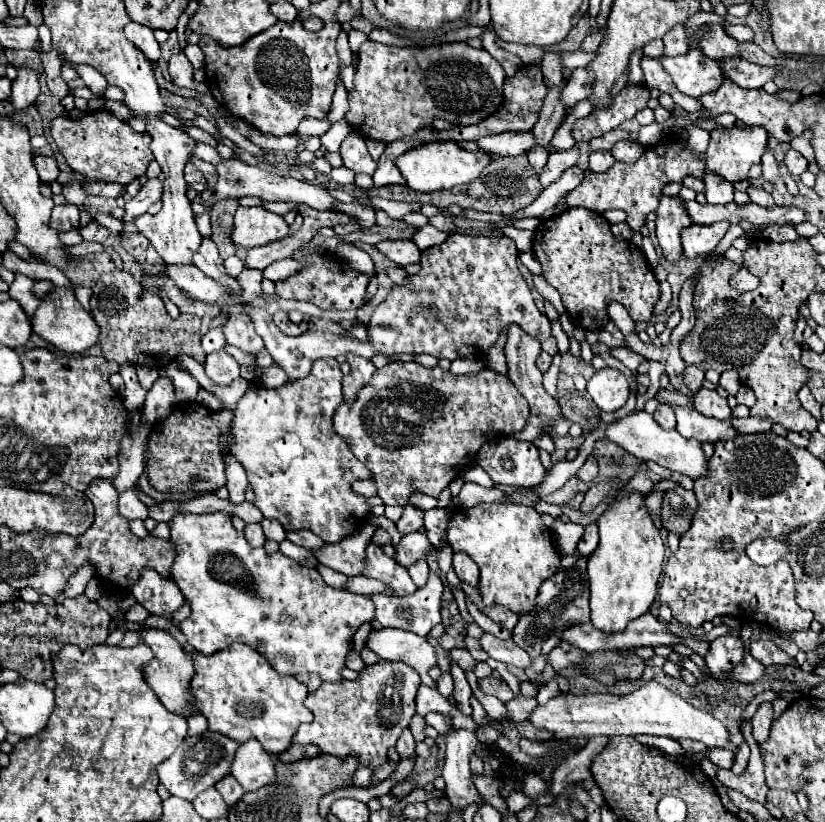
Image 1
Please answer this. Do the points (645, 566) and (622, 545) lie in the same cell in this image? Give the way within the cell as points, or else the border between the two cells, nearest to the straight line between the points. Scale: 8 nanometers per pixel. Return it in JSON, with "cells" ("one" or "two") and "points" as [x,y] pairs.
{"cells":"one","points":[[638,552]]}

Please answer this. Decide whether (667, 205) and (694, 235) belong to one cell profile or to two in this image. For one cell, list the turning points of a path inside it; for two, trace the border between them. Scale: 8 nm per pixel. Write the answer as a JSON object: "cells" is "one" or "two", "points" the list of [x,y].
{"cells":"two","points":[[683,254],[680,233],[683,232],[685,228],[688,228],[693,222]]}

